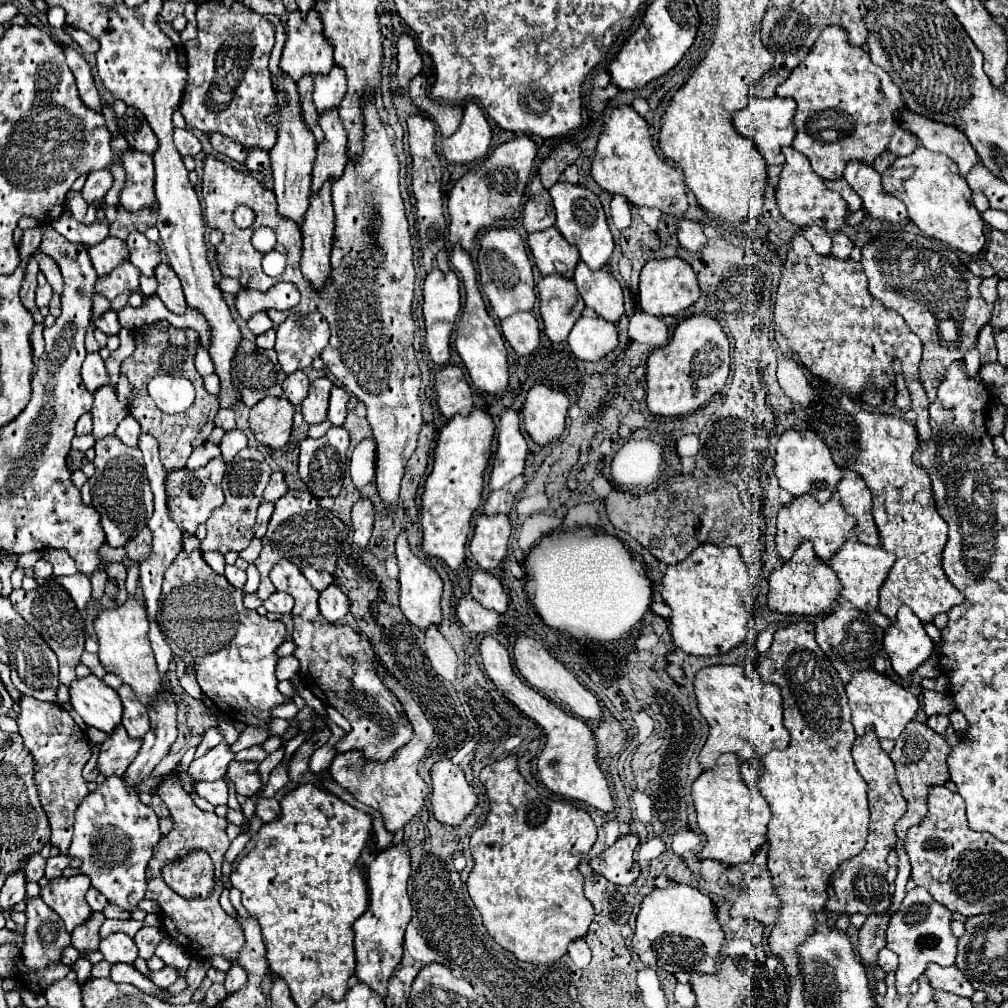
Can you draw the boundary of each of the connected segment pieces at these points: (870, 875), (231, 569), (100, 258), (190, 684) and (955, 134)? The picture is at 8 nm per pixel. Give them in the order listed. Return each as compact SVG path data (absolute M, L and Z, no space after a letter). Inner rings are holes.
M871 726L865 730L863 736L855 738L853 760L857 764L859 774L865 778L865 782L869 786L867 798L869 798L871 824L869 824L865 848L857 856L853 856L853 858L849 858L837 866L837 870L831 874L827 894L833 900L833 912L835 914L861 912L861 914L869 916L869 914L879 914L891 902L889 884L885 880L885 872L889 866L885 860L897 842L897 834L893 828L895 828L897 818L901 818L905 812L905 798L903 798L899 784L897 784L897 778L895 778L895 766L893 766L889 754L881 748L879 738Z
M227 566L225 568L225 578L229 580L229 584L237 590L241 590L245 586L245 580L247 580L247 574L243 570L239 570L237 566Z
M113 236L105 238L99 244L89 246L87 254L91 258L91 264L93 264L95 272L97 272L97 276L109 274L115 266L119 266L121 262L125 262L129 258L125 242L119 240L119 238L113 238Z
M183 675L179 678L182 688L192 697L202 699L203 692L194 675Z
M905 108L899 114L899 124L903 130L915 134L919 138L921 146L925 146L927 150L947 154L959 166L959 174L963 178L967 176L967 172L973 166L979 164L977 152L973 150L971 142L955 126L929 120L925 116L915 114L911 110L905 110Z

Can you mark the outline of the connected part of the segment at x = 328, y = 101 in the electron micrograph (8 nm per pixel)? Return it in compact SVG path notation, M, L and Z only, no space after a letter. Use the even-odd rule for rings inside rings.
M333 66L333 70L325 78L315 78L315 92L313 102L319 114L325 114L327 110L339 108L343 96L347 90L345 72L339 66Z

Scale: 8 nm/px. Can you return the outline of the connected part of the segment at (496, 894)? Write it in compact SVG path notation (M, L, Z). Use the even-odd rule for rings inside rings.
M515 756L485 766L479 780L489 798L489 814L485 824L471 836L475 868L467 880L469 896L491 938L515 954L517 960L531 964L557 962L567 952L569 942L583 938L589 932L595 918L593 906L583 894L583 874L577 866L595 844L597 828L587 812L579 812L571 804L541 798L519 774Z

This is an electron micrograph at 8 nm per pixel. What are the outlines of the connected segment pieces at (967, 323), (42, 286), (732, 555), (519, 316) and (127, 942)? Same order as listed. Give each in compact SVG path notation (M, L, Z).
M885 230L881 234L875 234L875 238L861 248L861 266L865 276L869 278L869 294L879 300L887 310L897 310L905 318L907 326L923 342L919 378L931 402L937 398L935 384L941 382L947 366L955 360L963 360L965 352L977 346L977 334L989 322L993 310L993 304L987 304L979 294L981 278L973 276L959 256L961 254L951 246L945 246L943 242L937 242L915 230Z
M41 272L37 274L37 280L39 280L39 286L37 286L37 298L35 298L35 304L37 304L37 308L43 308L43 306L49 306L49 300L51 300L53 290L51 290L49 282L45 280L45 276L43 276Z
M705 544L699 546L689 558L685 558L685 562L679 562L677 566L669 566L661 582L661 596L663 602L671 608L669 632L675 648L693 656L715 656L715 654L725 654L731 648L735 648L739 642L743 642L749 630L749 610L745 606L747 594L751 594L751 578L739 548L731 546L721 550L719 546Z
M515 312L501 320L505 340L517 354L531 354L539 346L539 326L531 312Z
M111 934L105 940L101 940L101 948L99 948L105 956L107 962L125 962L125 964L133 964L137 958L137 946L133 942L133 938L129 938L127 934Z

